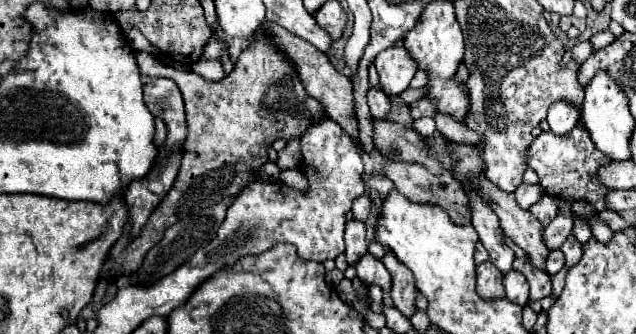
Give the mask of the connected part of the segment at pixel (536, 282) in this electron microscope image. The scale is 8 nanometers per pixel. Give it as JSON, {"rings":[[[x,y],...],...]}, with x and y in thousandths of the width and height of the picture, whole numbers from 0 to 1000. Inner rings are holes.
{"rings":[[[810,778],[807,808],[819,814],[829,832],[829,844],[835,850],[835,874],[832,874],[835,898],[851,898],[866,880],[866,826],[860,814],[838,808],[838,796],[832,796],[829,778]]]}

